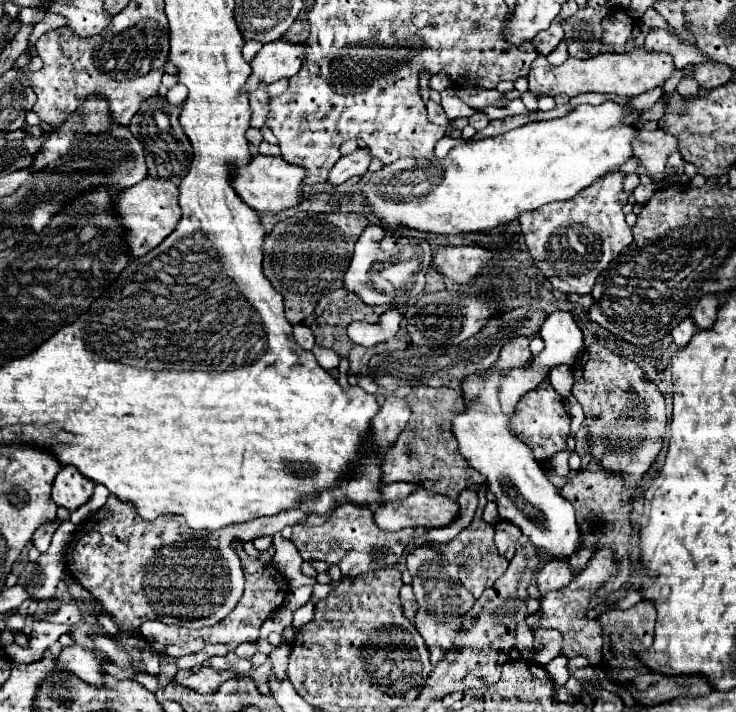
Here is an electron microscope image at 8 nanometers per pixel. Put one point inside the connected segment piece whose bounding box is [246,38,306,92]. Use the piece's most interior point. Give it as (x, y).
(280, 59)

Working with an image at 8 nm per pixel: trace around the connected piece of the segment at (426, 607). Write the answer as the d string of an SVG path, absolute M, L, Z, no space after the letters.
M426 546L414 548L408 554L406 564L412 574L412 588L414 588L414 596L418 602L414 626L428 646L432 666L438 666L446 658L446 654L452 652L454 640L460 634L460 626L462 626L470 606L474 604L474 598L458 578L460 568L452 566L450 562L444 562L444 558L440 558L440 554L436 550L426 548Z

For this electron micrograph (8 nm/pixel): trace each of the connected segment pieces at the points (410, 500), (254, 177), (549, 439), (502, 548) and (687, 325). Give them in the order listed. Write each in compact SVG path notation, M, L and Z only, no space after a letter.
M418 488L408 498L388 502L388 506L378 506L374 510L376 524L388 532L398 532L404 528L450 526L458 518L458 512L458 502L426 488Z
M256 154L256 156L252 156L248 168L240 168L234 172L232 186L238 192L238 196L256 212L278 214L282 210L288 210L288 208L302 204L302 200L304 200L304 190L302 190L304 176L306 176L306 172L300 166L290 164L280 156Z
M548 376L534 388L528 390L516 404L516 410L512 412L512 416L508 418L508 424L512 430L516 430L516 434L520 436L520 440L532 448L534 458L538 462L548 460L554 452L566 450L566 436L570 434L570 422L572 416L566 412L564 408L564 400L562 396L550 386Z
M496 522L496 546L498 546L498 552L510 560L514 556L514 544L516 540L522 536L520 528L514 526L512 522Z
M684 318L684 320L682 320L670 334L672 334L676 346L680 348L680 346L684 346L684 344L694 336L696 330L698 330L698 326L694 324L694 320L692 320L692 318Z

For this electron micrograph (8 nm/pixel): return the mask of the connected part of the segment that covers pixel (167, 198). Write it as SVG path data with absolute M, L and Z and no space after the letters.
M146 176L142 182L120 194L120 198L116 200L116 208L120 220L124 220L124 226L128 226L132 256L144 256L148 250L156 248L176 228L176 222L180 220L178 186L168 180L156 180L152 176Z

